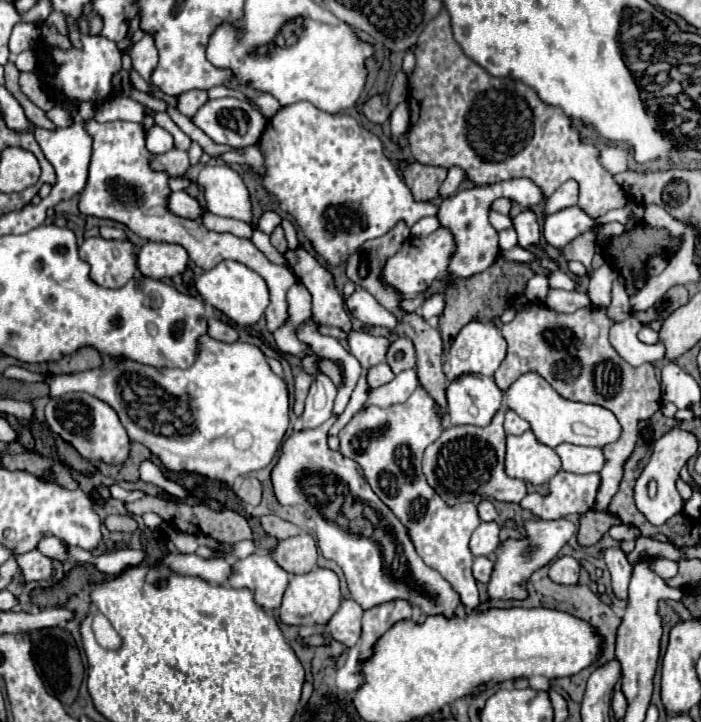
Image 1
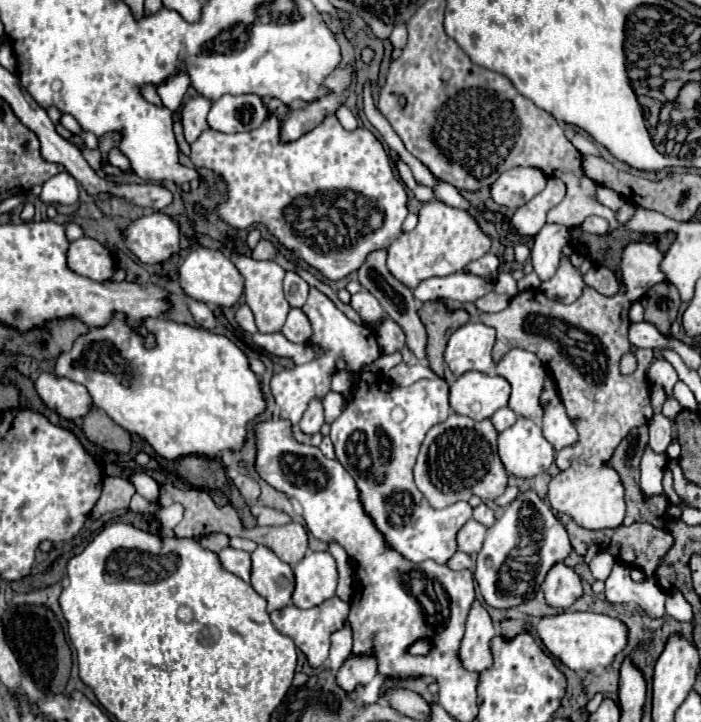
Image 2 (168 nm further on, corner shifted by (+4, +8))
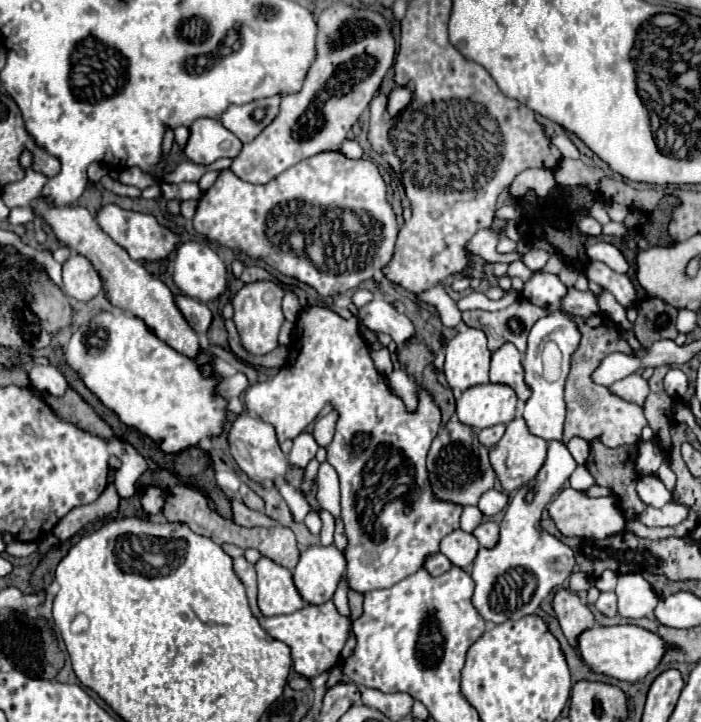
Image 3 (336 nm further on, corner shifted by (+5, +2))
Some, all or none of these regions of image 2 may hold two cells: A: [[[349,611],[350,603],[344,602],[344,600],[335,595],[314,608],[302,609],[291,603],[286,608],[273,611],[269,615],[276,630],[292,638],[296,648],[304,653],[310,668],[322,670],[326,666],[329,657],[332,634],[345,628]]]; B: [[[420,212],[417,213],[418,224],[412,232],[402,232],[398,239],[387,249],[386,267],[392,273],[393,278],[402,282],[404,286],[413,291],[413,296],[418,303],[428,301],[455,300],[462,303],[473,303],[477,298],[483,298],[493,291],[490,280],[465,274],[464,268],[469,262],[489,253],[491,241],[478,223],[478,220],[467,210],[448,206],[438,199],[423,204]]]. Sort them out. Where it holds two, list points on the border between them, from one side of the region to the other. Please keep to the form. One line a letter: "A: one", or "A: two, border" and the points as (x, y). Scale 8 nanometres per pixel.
A: one
B: two, border (462, 271), (443, 276), (428, 277), (412, 290)

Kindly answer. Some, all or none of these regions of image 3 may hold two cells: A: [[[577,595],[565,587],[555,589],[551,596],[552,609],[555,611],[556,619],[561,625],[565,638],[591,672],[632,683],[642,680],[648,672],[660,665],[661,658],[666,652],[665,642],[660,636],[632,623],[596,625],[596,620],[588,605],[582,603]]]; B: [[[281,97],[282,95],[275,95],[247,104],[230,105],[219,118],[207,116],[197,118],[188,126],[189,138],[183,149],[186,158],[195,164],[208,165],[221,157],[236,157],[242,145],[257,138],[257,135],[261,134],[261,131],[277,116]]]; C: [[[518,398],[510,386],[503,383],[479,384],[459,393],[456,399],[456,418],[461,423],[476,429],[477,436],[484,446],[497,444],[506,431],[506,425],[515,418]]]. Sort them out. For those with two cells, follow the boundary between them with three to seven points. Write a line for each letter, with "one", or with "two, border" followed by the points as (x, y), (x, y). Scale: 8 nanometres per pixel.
A: two, border (596, 625), (584, 629), (576, 637), (575, 646)
B: two, border (219, 118), (220, 123), (242, 144)
C: two, border (505, 425), (503, 423), (496, 423), (476, 431)

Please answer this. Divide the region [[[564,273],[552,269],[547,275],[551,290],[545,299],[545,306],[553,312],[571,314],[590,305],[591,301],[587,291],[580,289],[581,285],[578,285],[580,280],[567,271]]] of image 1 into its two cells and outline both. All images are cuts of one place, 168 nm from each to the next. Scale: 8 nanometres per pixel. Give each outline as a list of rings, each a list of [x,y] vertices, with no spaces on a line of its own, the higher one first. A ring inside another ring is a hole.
[[[554,269],[551,270],[549,275],[547,275],[551,289],[574,290],[581,288],[581,285],[578,285],[578,282],[580,282],[578,278],[572,276],[567,271],[564,271],[564,273],[555,272]]]
[[[551,289],[545,299],[545,306],[553,312],[571,314],[590,305],[590,302],[590,297],[585,289]]]

